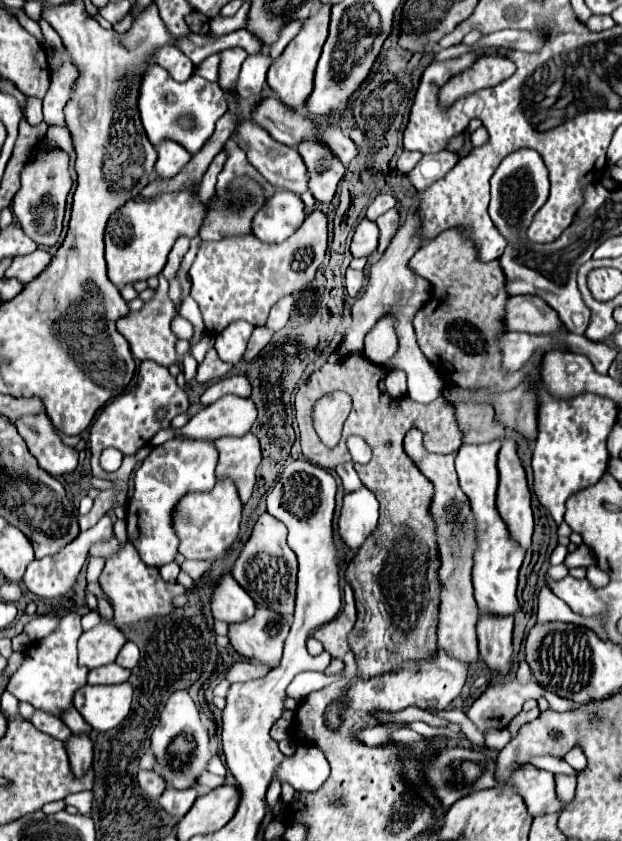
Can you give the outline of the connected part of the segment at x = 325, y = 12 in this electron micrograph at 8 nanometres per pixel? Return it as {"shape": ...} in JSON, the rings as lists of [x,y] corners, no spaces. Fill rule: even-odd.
{"shape":[[[329,6],[319,8],[311,18],[307,18],[307,22],[303,24],[301,32],[289,42],[289,46],[283,50],[283,54],[271,64],[269,74],[267,74],[267,84],[269,88],[279,96],[279,100],[293,108],[299,110],[305,106],[309,94],[313,92],[313,78],[315,78],[315,66],[317,60],[321,56],[321,48],[327,40],[327,28],[329,28]]]}

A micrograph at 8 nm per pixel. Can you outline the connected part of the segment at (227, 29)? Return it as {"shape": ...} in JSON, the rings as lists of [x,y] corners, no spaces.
{"shape":[[[243,2],[243,6],[239,8],[239,12],[231,18],[223,18],[223,16],[215,16],[209,20],[209,34],[213,38],[221,38],[225,34],[231,34],[239,28],[245,26],[245,18],[247,18],[247,12],[249,12],[249,2]]]}

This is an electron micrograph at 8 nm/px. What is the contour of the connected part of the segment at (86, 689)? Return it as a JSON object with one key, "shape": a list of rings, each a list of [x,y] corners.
{"shape":[[[131,684],[115,686],[81,686],[73,696],[73,706],[79,710],[83,720],[97,732],[107,732],[119,726],[129,714],[133,700]]]}

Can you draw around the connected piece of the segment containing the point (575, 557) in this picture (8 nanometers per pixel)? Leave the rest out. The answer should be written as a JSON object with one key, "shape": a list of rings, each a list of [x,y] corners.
{"shape":[[[585,544],[578,546],[576,550],[570,552],[565,558],[564,564],[568,569],[576,567],[589,567],[595,564],[595,556],[590,547]]]}

